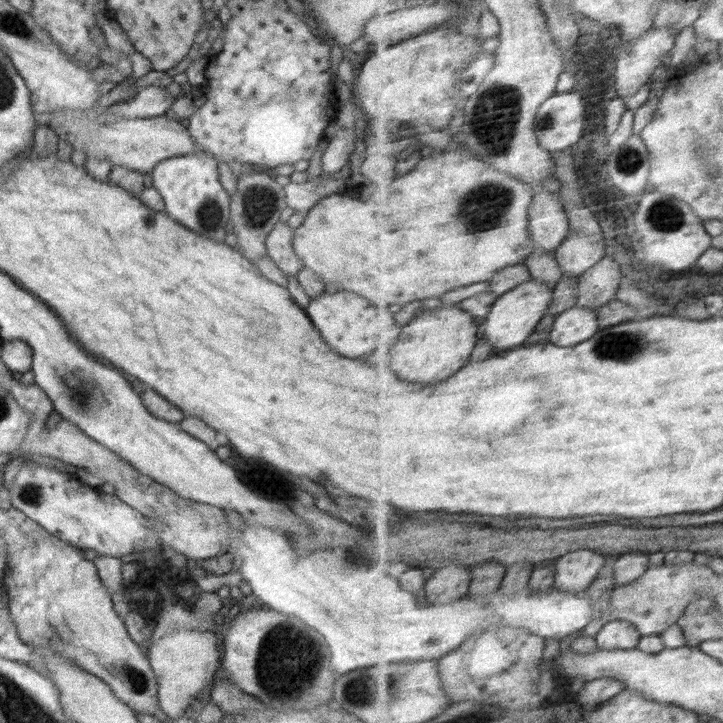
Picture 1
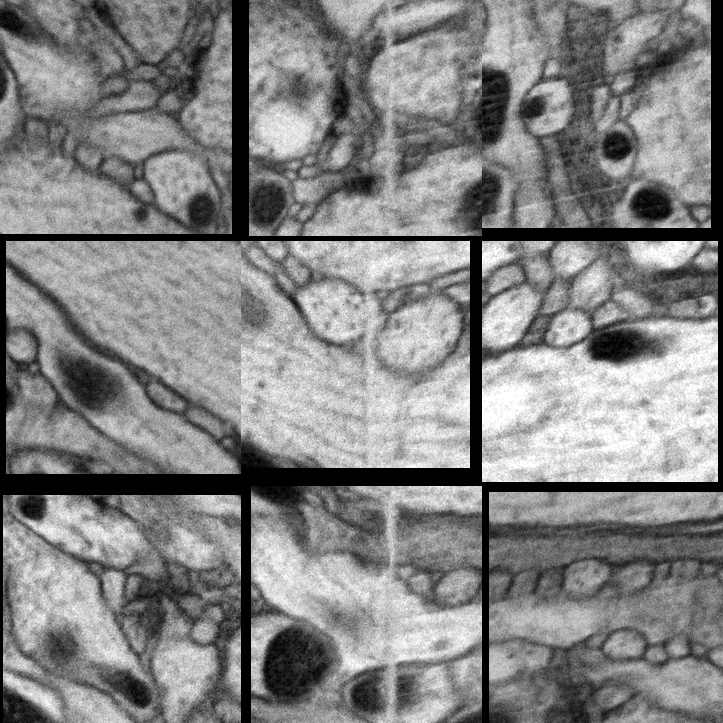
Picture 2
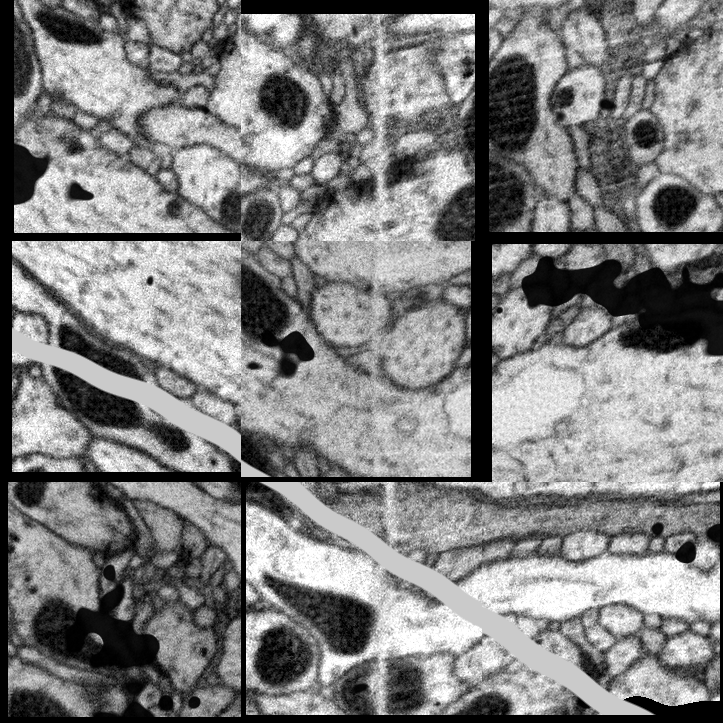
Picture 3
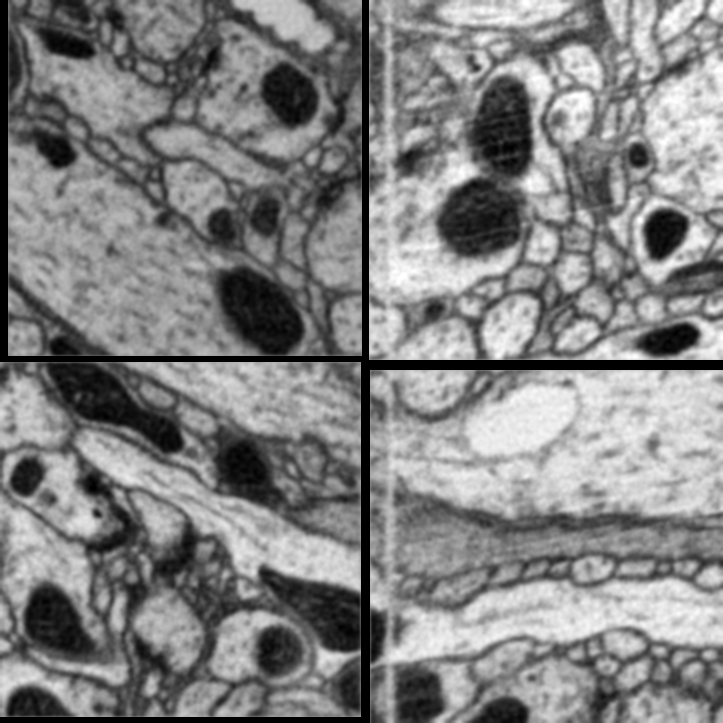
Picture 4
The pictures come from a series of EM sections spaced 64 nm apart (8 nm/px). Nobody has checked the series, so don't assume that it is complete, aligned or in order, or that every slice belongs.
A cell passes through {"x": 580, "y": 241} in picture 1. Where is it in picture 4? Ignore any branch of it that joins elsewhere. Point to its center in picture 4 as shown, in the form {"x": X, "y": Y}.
{"x": 575, "y": 273}

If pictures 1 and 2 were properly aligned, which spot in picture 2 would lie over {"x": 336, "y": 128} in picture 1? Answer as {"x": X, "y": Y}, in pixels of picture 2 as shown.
{"x": 344, "y": 123}

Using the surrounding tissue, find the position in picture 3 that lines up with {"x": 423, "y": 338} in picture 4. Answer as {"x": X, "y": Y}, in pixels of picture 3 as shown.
{"x": 409, "y": 327}

